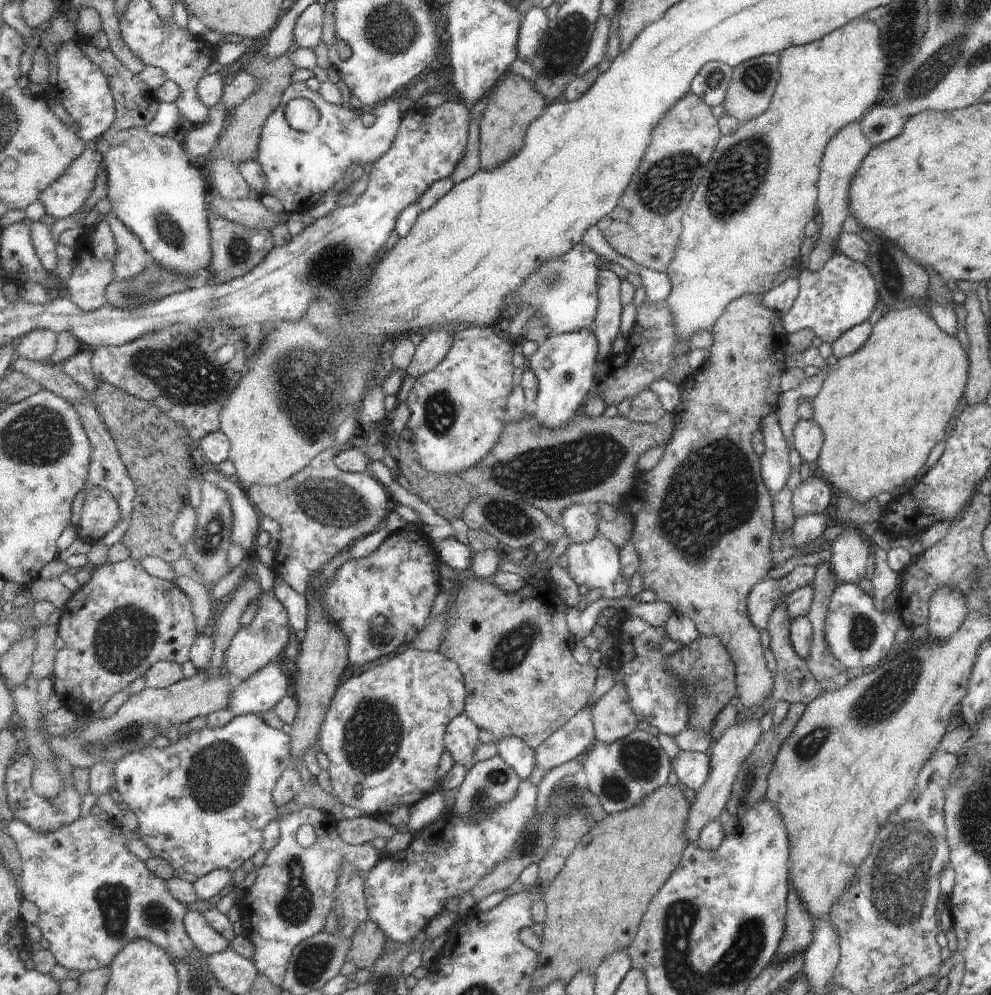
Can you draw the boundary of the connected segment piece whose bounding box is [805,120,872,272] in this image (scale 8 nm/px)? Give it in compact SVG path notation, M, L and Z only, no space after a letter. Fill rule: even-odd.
M856 120L852 124L846 124L836 136L832 136L825 148L817 184L817 221L820 228L820 239L817 246L810 252L806 272L818 272L836 252L836 239L842 232L844 220L848 218L848 190L850 190L852 176L854 172L858 172L858 166L863 164L866 154L872 148L868 138L862 134L860 121Z

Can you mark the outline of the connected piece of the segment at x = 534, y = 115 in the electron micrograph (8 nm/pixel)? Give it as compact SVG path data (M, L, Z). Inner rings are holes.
M508 73L498 84L483 112L480 129L481 168L496 170L498 166L510 162L524 150L529 128L540 120L549 107L547 98L537 89L533 81L524 76Z

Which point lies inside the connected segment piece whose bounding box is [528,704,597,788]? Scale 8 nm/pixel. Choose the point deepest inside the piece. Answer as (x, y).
(571, 743)

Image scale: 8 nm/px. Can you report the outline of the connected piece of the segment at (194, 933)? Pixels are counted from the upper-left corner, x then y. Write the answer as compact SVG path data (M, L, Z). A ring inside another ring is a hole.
M198 910L189 911L185 918L187 931L192 940L196 942L198 948L210 956L220 954L231 948L230 940L224 938L213 924L208 922L208 918L204 916L204 912Z

